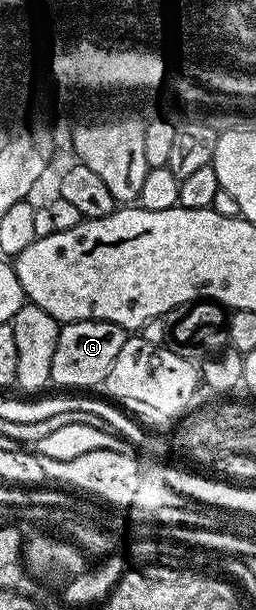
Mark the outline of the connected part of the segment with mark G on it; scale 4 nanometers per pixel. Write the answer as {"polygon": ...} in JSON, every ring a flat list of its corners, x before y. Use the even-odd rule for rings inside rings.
{"polygon":[[88,318,82,322,66,322,58,329,55,356,51,356,50,383,57,386,97,386,105,381,115,356,123,348,127,331,119,324]]}

